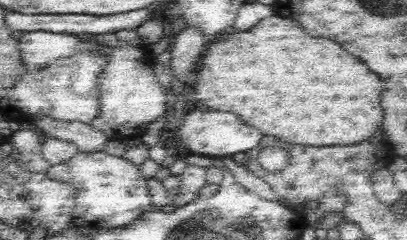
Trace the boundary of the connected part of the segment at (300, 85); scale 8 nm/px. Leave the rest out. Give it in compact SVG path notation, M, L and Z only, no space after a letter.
M270 17L256 23L250 31L238 31L232 35L222 35L218 41L208 43L201 60L196 69L196 80L193 83L195 88L192 89L194 99L199 100L207 105L212 111L228 111L228 113L236 113L244 123L248 123L250 127L256 127L260 133L264 135L272 135L280 141L286 143L294 143L296 145L314 145L314 147L326 147L326 145L348 145L348 143L360 143L364 139L368 139L370 135L374 135L383 124L382 107L380 107L380 93L384 89L382 81L378 79L378 75L372 75L372 71L368 71L368 67L358 61L356 57L348 55L338 43L330 41L330 39L316 39L310 37L302 27L298 27L296 21L290 19L282 19L282 17Z

